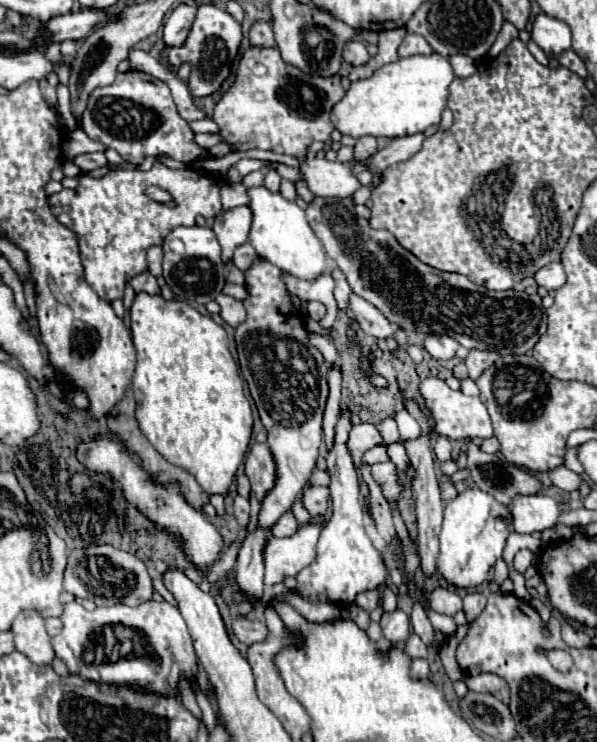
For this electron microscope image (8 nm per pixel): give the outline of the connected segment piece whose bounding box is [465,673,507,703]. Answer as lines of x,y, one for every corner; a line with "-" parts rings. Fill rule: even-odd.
481,673
475,677
465,677
465,685
469,687
469,691
491,693
507,703
507,683
493,673

